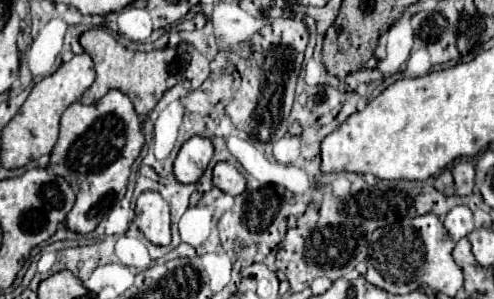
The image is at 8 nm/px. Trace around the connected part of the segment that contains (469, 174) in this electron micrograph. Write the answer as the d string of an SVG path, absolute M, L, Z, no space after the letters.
M459 162L453 166L453 178L457 184L457 194L465 196L473 192L473 180L475 180L475 166L471 162Z

